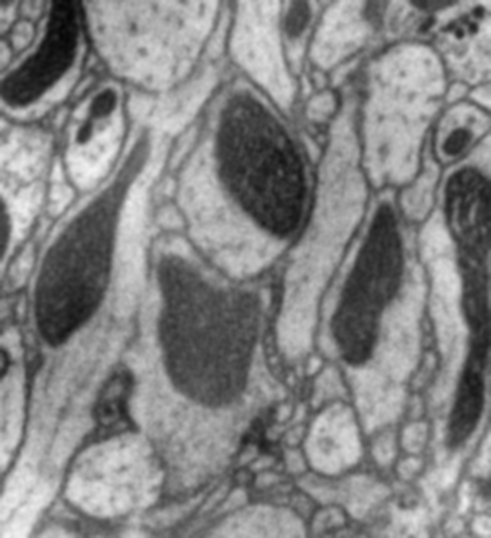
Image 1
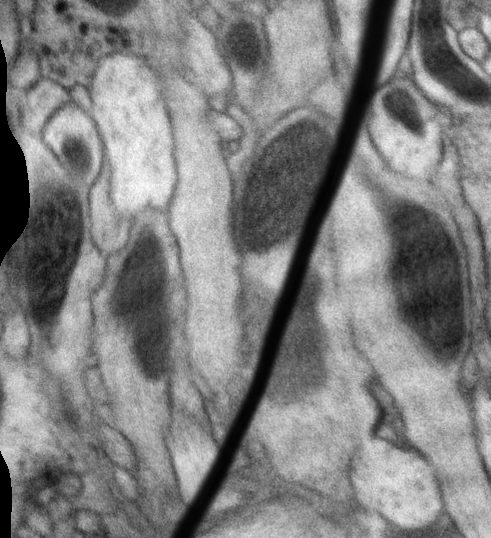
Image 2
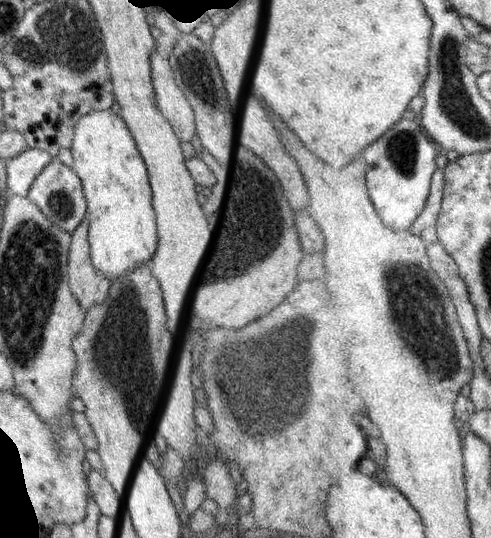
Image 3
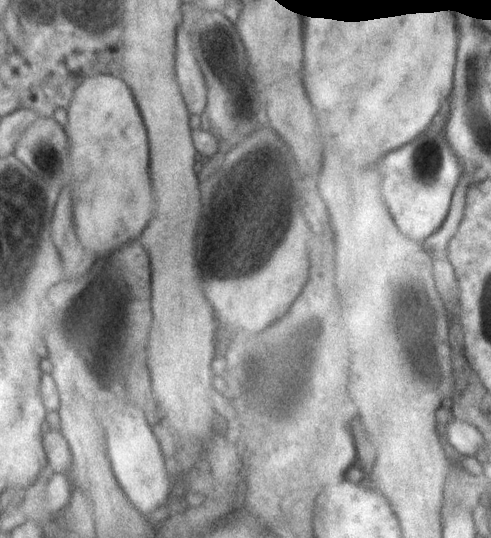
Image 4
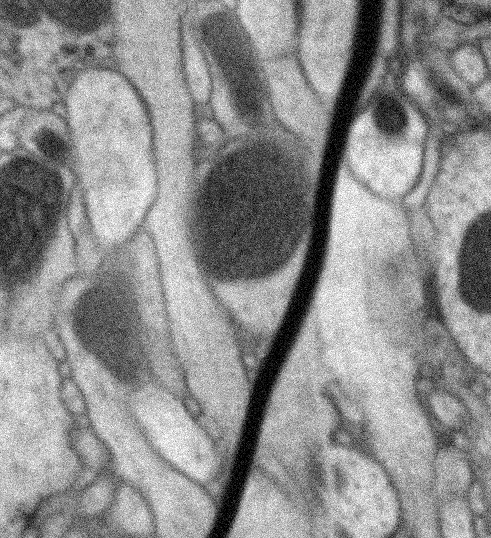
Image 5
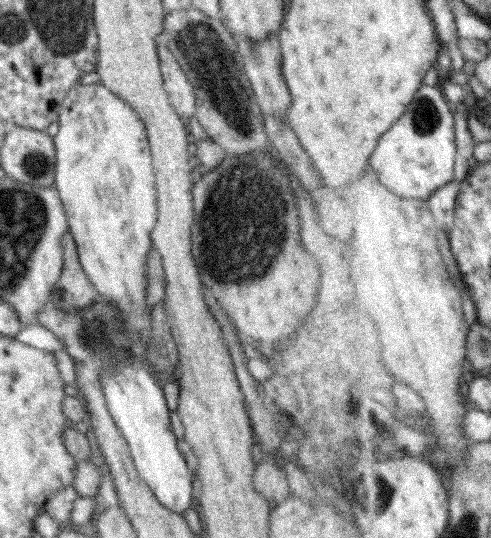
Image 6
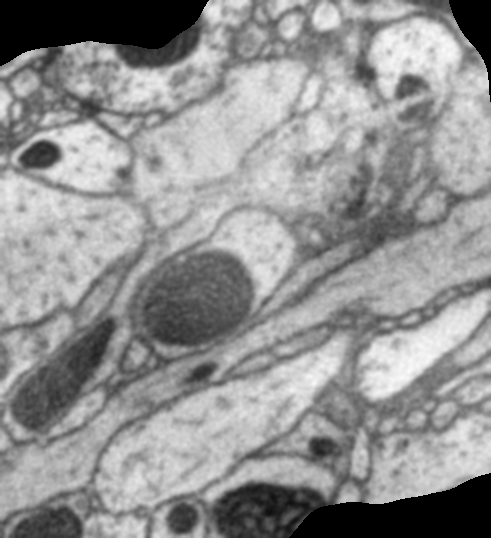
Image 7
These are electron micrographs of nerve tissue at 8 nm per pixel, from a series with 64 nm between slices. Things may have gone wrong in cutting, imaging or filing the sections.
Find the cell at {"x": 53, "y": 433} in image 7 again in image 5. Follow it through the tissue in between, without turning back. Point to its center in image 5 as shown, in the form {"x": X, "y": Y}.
{"x": 199, "y": 79}

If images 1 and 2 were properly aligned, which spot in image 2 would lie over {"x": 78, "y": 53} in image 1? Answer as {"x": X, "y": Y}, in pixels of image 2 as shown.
{"x": 415, "y": 59}

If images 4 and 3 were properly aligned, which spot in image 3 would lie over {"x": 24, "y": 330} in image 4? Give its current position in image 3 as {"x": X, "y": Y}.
{"x": 47, "y": 375}

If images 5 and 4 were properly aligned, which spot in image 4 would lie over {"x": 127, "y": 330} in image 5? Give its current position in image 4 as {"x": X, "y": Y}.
{"x": 108, "y": 327}

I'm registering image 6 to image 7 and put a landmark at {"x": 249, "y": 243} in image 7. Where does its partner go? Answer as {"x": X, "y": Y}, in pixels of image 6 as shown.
{"x": 282, "y": 295}

